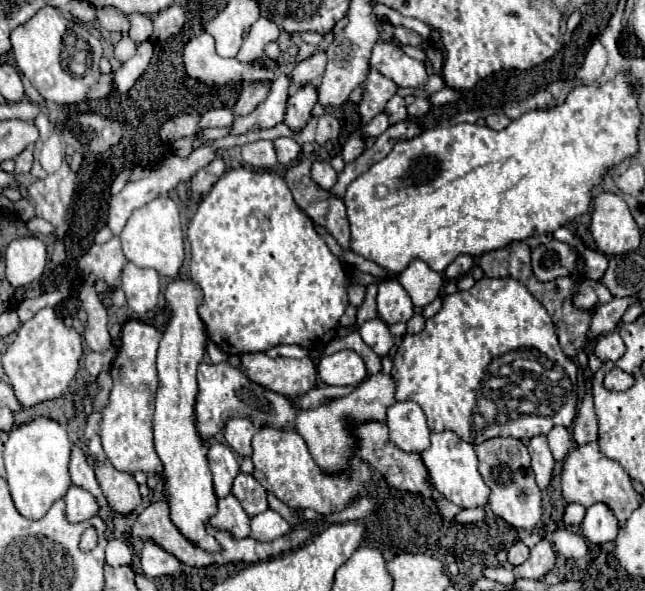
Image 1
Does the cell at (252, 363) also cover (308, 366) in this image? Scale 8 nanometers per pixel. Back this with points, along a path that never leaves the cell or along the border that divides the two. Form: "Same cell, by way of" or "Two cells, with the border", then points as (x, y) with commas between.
Same cell, by way of (304, 370)

